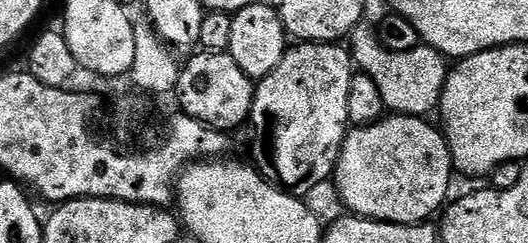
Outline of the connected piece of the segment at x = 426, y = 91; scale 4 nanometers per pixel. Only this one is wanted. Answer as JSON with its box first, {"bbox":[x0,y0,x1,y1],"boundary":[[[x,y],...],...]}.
{"bbox":[348,24,448,116],"boundary":[[[359,24],[348,38],[348,49],[354,65],[359,71],[372,76],[380,96],[384,96],[387,111],[411,116],[429,115],[429,110],[437,111],[442,101],[442,89],[448,73],[447,59],[431,46],[420,44],[408,52],[392,52],[380,44],[377,33],[366,24]]]}

